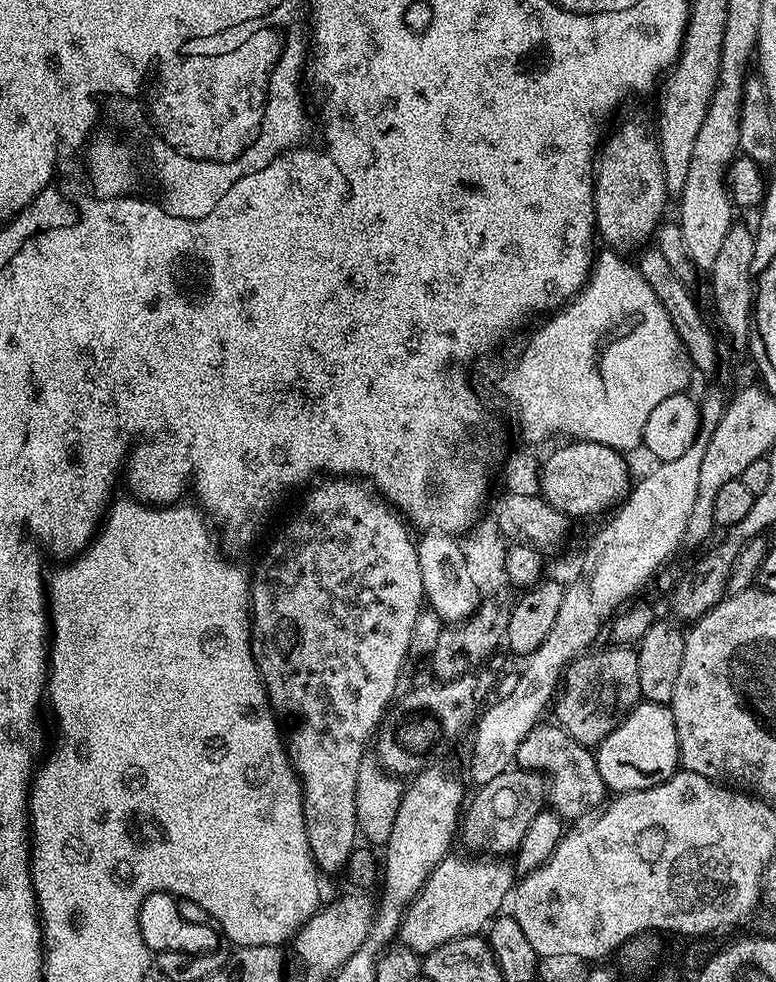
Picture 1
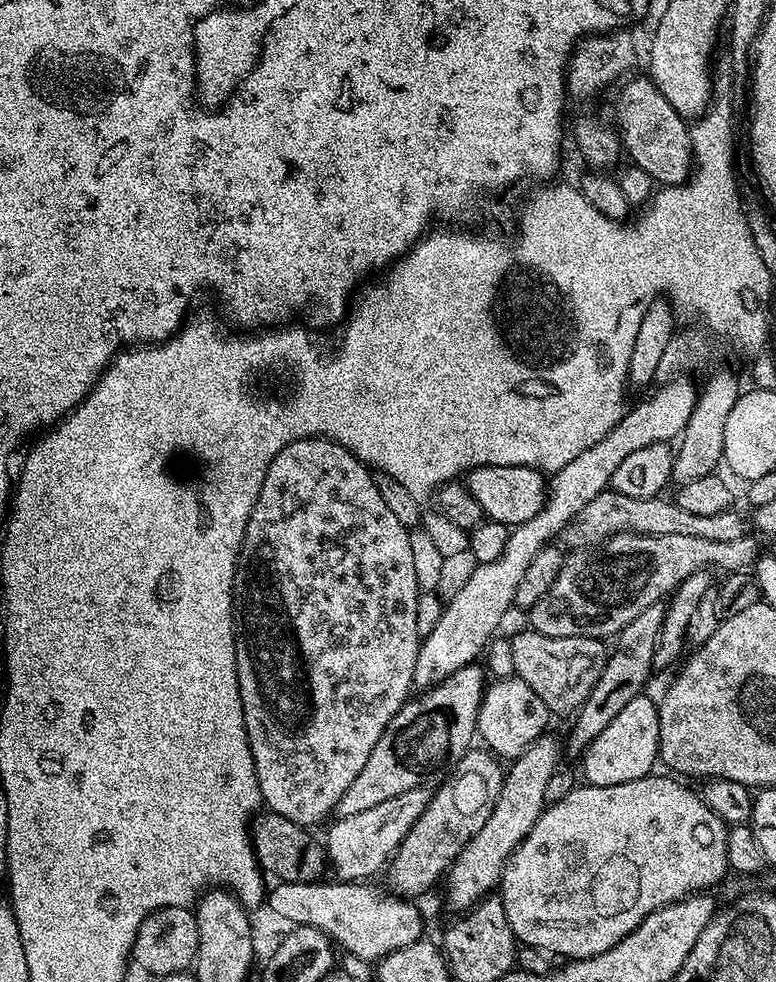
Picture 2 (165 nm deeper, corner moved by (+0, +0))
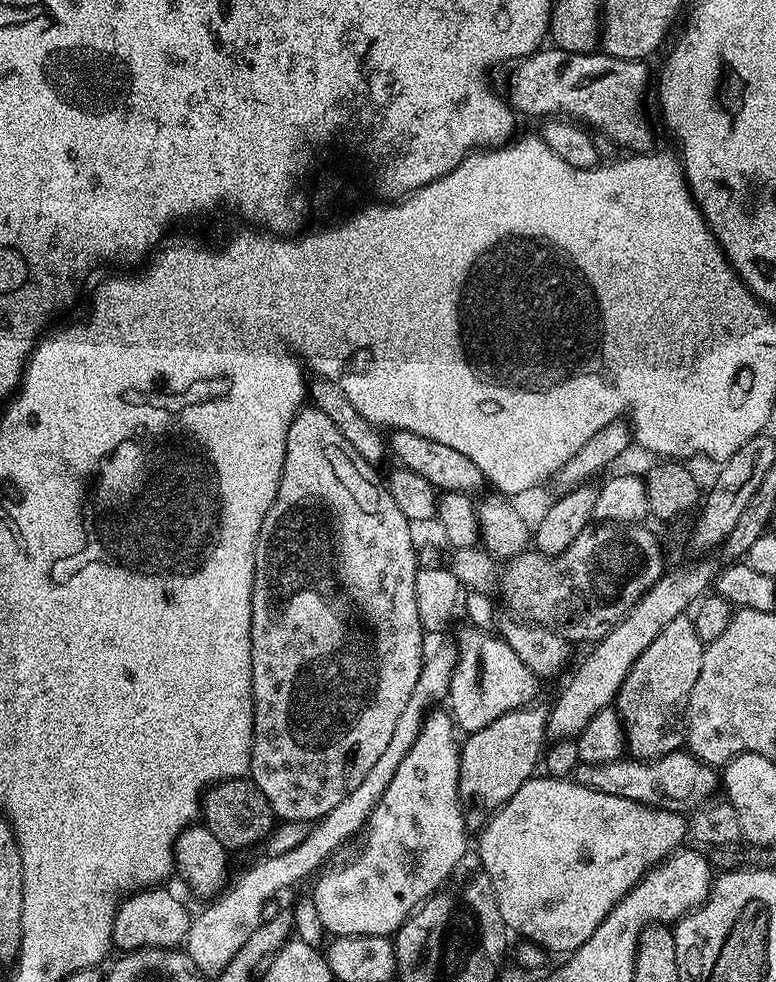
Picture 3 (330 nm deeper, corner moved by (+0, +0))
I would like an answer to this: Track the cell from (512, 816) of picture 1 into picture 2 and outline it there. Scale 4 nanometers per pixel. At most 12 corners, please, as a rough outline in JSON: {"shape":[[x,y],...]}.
{"shape":[[663,603],[616,633],[594,690],[575,713],[579,757],[647,689]]}

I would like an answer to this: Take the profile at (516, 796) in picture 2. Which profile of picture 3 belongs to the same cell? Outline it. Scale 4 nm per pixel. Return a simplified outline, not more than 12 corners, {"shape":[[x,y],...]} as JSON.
{"shape":[[708,559],[665,571],[591,645],[550,706],[552,740],[579,736],[642,650],[713,587]]}

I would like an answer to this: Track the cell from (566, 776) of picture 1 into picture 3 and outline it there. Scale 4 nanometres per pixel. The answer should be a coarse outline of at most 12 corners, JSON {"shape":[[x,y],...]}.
{"shape":[[460,632],[450,715],[467,734],[535,701],[499,635]]}

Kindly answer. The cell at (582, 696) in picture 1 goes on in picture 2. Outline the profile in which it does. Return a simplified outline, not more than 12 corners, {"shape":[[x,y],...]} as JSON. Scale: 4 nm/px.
{"shape":[[511,637],[515,675],[549,713],[575,713],[608,661],[604,640]]}

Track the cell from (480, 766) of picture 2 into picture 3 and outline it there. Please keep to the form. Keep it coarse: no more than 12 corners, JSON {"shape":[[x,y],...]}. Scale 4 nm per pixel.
{"shape":[[547,707],[467,733],[460,798],[491,814],[537,775]]}

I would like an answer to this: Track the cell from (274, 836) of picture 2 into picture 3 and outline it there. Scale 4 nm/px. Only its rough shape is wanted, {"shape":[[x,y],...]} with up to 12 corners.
{"shape":[[250,778],[202,797],[204,827],[229,850],[263,845],[274,827]]}

